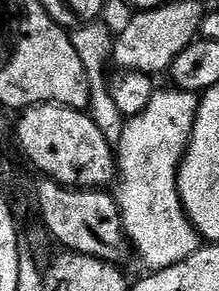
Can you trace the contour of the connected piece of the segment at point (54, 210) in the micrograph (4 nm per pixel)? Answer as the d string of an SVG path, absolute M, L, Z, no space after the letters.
M42 180L38 186L38 214L46 230L67 251L87 254L105 262L125 263L132 247L122 227L122 213L118 199L102 188L75 188L58 182Z

